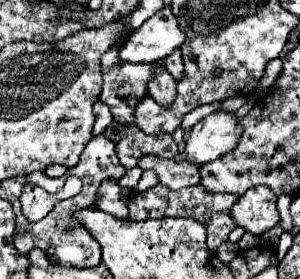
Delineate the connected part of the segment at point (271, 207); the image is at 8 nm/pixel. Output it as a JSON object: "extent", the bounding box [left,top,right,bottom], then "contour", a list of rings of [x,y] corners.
{"extent":[232,185,280,235],"contour":[[[258,185],[250,189],[250,193],[244,193],[238,203],[232,207],[232,219],[238,227],[252,235],[262,235],[278,225],[280,213],[276,211],[278,197],[270,193],[264,185]]]}

